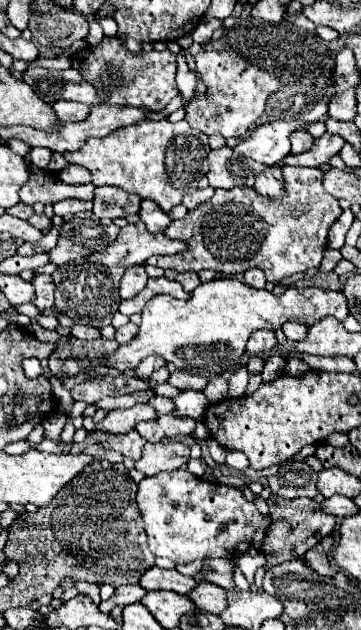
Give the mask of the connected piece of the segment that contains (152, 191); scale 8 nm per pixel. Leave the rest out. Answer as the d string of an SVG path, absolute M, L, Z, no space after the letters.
M141 121L127 127L121 127L107 137L89 139L79 151L65 151L63 157L67 163L83 165L91 173L93 185L115 185L129 193L137 193L141 199L155 201L161 211L169 213L175 205L181 203L183 195L197 189L201 177L207 171L207 153L209 153L207 135L191 129L189 123L177 121Z

